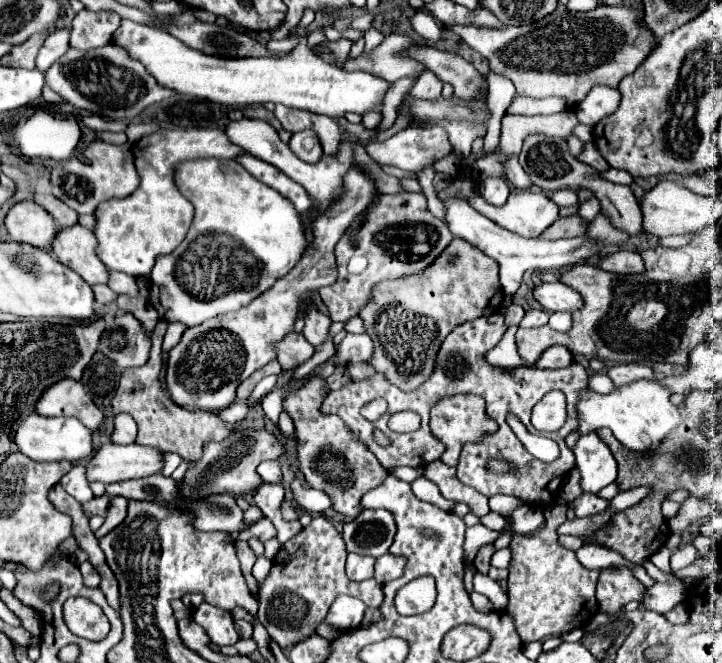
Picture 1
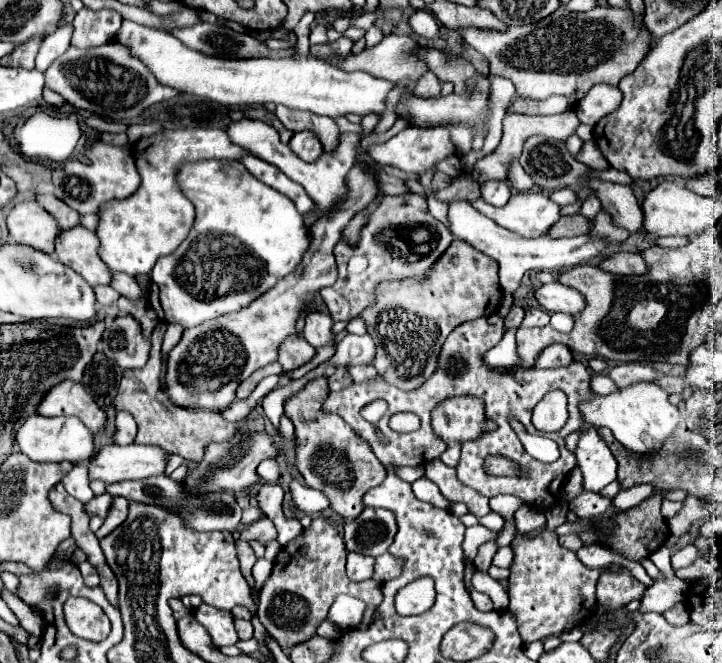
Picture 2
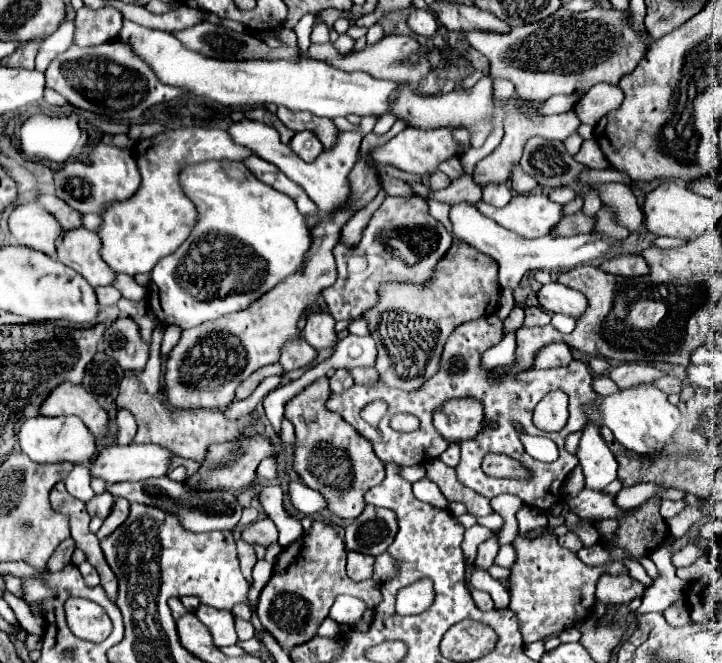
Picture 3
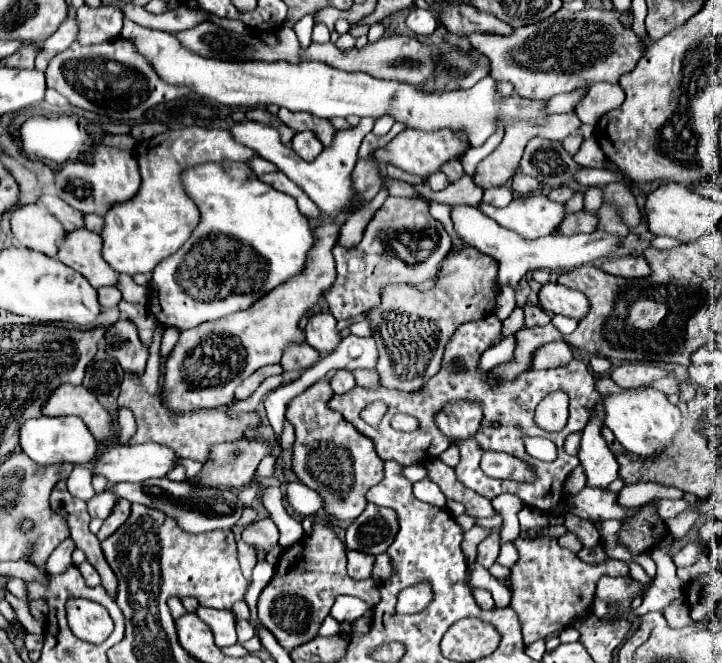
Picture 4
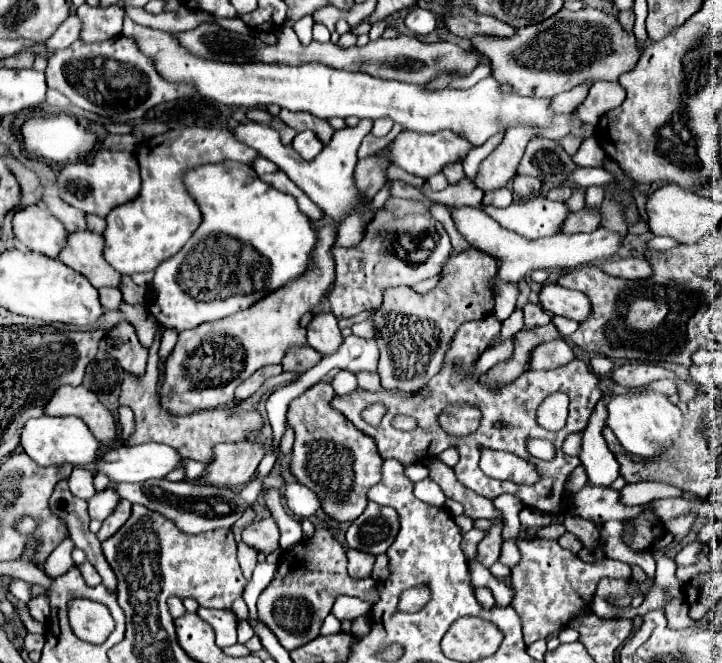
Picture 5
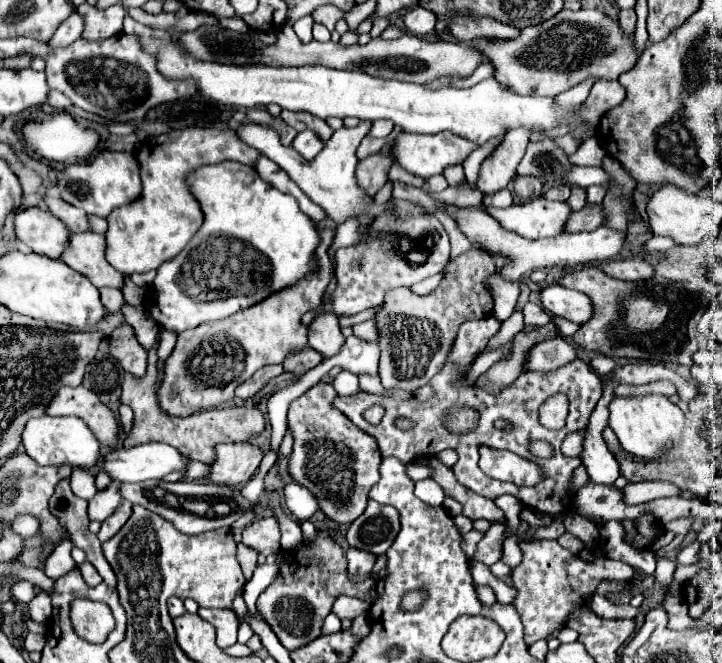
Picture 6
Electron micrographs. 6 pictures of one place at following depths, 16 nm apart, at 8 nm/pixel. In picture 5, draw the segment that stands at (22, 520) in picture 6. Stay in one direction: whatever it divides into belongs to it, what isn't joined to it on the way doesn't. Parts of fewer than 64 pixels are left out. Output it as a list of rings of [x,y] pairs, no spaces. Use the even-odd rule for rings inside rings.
[[[22,516],[18,522],[16,522],[16,532],[24,534],[24,536],[32,536],[32,532],[36,530],[36,520],[32,520],[30,516]]]

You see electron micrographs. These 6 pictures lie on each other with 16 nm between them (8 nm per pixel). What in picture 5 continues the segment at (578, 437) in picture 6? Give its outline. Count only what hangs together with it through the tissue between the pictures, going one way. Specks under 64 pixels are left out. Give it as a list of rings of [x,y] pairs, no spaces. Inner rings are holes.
[[[572,432],[572,434],[566,436],[566,440],[562,444],[562,450],[568,456],[578,456],[580,454],[580,444],[582,444],[582,432]]]

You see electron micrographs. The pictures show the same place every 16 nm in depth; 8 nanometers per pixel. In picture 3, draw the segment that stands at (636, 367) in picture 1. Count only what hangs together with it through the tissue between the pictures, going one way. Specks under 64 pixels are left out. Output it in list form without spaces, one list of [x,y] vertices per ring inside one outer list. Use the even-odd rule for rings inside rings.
[[[628,362],[628,364],[620,364],[614,366],[608,376],[620,386],[620,388],[630,388],[636,384],[646,384],[646,382],[654,382],[658,378],[662,378],[666,372],[648,366],[648,364],[636,364],[636,362]]]

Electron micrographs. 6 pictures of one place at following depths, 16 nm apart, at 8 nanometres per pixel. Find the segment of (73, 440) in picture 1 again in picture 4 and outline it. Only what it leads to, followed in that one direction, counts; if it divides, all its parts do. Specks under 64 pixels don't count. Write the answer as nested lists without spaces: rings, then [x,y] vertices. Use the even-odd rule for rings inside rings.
[[[40,416],[24,422],[20,430],[20,446],[22,450],[38,464],[92,464],[98,456],[98,442],[92,436],[92,432],[86,428],[86,424],[76,416],[64,416],[64,418],[50,418]]]

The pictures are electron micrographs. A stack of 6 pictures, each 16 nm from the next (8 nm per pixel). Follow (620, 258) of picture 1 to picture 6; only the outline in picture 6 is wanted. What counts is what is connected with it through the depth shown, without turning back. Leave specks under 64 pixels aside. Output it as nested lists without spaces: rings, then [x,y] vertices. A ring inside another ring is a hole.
[[[628,258],[628,260],[610,260],[602,266],[602,270],[616,278],[616,280],[624,280],[624,282],[638,282],[638,280],[650,280],[654,276],[654,268],[644,262],[644,260],[636,260],[636,258]]]

